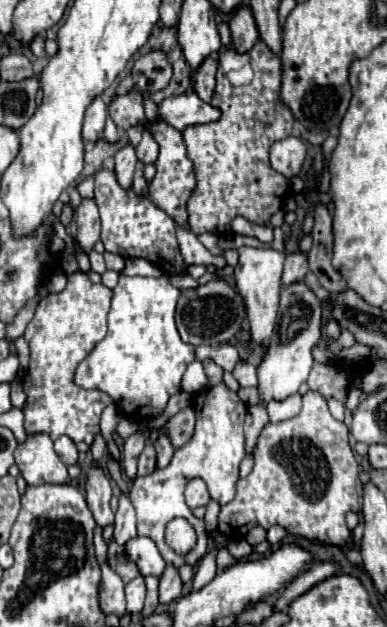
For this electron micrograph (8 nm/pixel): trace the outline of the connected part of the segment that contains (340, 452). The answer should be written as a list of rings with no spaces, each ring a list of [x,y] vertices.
[[[306,392],[302,412],[296,418],[280,424],[268,424],[262,430],[258,446],[254,450],[254,468],[250,476],[238,480],[236,498],[226,506],[222,506],[218,518],[220,534],[228,540],[236,540],[242,538],[244,532],[254,526],[262,526],[268,530],[270,526],[280,524],[294,536],[314,540],[320,544],[344,546],[346,540],[350,538],[346,514],[360,512],[360,480],[358,480],[360,470],[348,444],[348,438],[350,434],[346,424],[338,422],[330,414],[326,400],[316,392]]]

